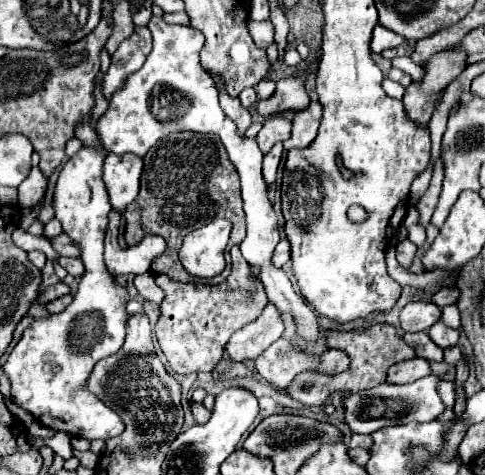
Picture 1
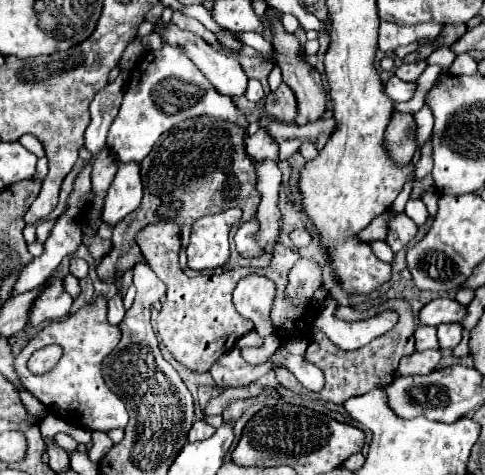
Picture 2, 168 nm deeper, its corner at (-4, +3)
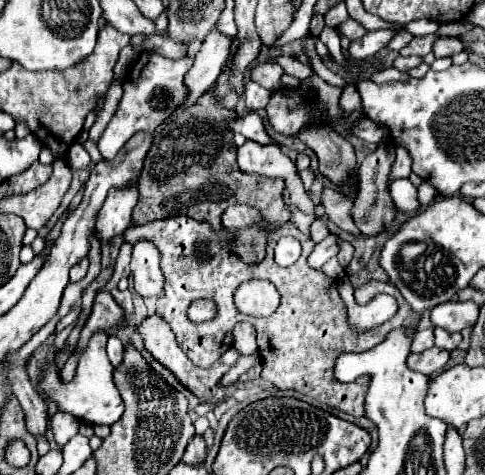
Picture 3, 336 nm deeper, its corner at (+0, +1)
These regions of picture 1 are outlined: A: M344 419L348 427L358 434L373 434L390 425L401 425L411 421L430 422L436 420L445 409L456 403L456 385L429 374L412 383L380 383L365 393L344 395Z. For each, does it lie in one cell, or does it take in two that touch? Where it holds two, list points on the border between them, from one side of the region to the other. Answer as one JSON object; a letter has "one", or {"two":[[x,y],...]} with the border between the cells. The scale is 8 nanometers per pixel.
{"A":{"two":[[442,380],[437,384],[437,391],[446,407]]}}

